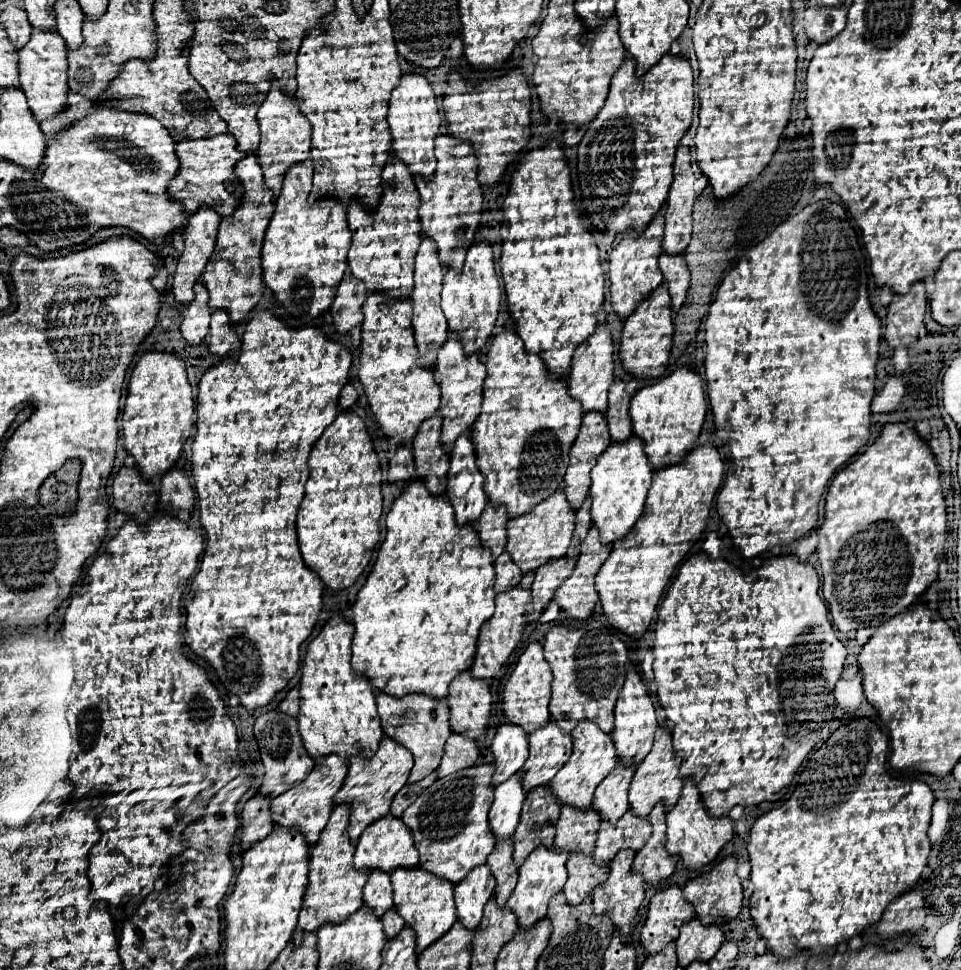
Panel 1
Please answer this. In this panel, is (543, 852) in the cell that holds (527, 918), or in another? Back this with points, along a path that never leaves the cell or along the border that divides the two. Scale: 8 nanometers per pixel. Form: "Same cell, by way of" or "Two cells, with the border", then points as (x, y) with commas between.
Same cell, by way of (524, 881)

